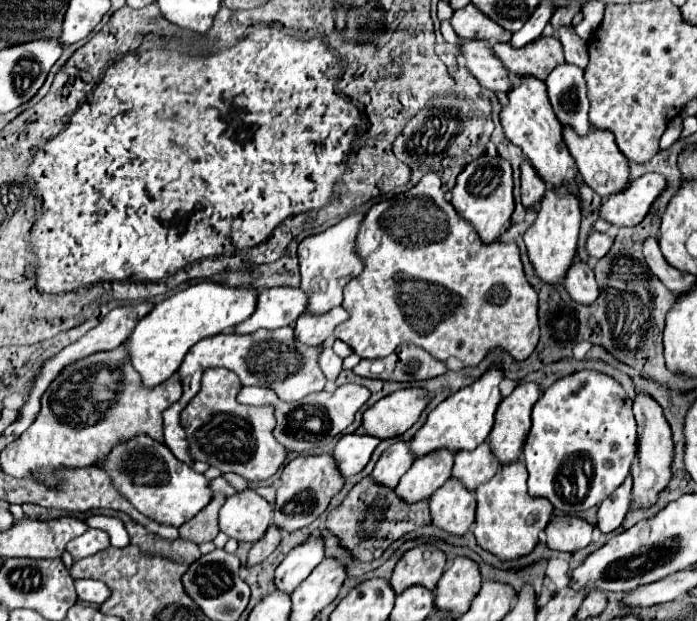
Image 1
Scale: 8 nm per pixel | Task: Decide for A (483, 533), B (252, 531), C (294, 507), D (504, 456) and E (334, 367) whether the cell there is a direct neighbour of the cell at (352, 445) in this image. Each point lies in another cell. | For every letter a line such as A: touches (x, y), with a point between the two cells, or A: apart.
A: apart
B: apart
C: touches (337, 466)
D: apart
E: apart

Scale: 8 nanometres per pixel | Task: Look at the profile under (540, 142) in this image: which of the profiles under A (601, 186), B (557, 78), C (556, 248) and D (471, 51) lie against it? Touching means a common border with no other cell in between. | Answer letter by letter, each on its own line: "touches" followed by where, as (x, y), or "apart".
A: touches (570, 154)
B: touches (551, 105)
C: touches (566, 190)
D: touches (511, 88)

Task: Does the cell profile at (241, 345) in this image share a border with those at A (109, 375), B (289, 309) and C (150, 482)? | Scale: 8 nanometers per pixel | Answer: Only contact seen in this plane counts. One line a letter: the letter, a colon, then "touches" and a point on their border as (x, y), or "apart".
A: touches (170, 405)
B: touches (259, 329)
C: touches (175, 456)

